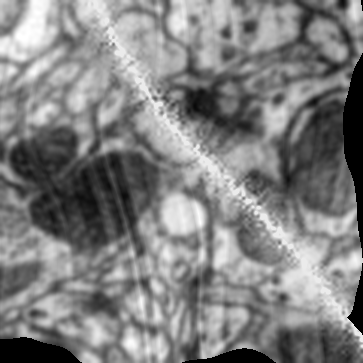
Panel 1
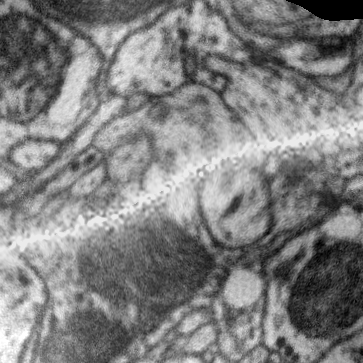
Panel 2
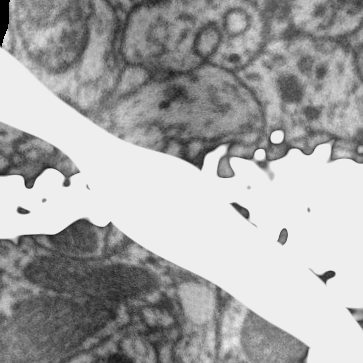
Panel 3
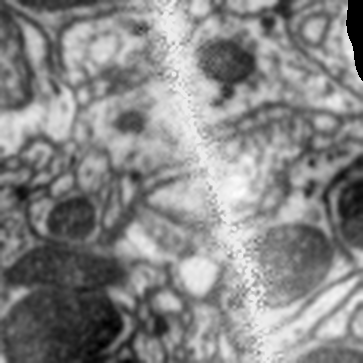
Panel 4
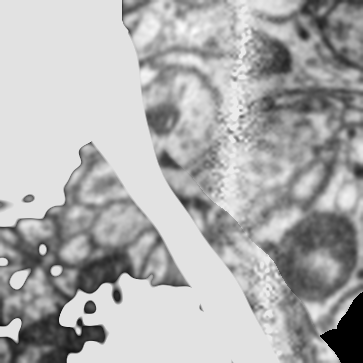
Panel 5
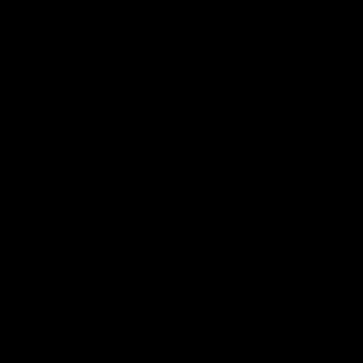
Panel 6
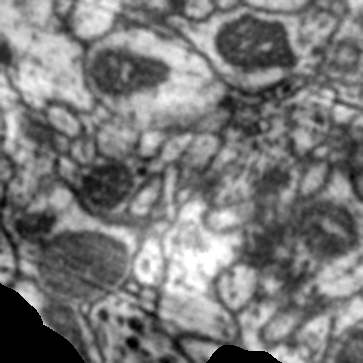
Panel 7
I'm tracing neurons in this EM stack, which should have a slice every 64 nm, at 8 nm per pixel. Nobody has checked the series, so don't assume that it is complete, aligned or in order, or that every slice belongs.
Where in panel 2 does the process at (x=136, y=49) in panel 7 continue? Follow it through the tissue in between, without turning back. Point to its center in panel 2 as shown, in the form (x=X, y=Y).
(x=196, y=123)

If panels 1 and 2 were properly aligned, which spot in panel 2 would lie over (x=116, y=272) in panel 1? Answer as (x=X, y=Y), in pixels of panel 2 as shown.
(x=170, y=351)

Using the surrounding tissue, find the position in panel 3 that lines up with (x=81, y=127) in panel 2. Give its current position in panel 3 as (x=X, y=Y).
(x=103, y=94)

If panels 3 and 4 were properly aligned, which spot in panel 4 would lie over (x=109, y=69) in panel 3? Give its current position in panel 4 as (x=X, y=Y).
(x=63, y=94)

